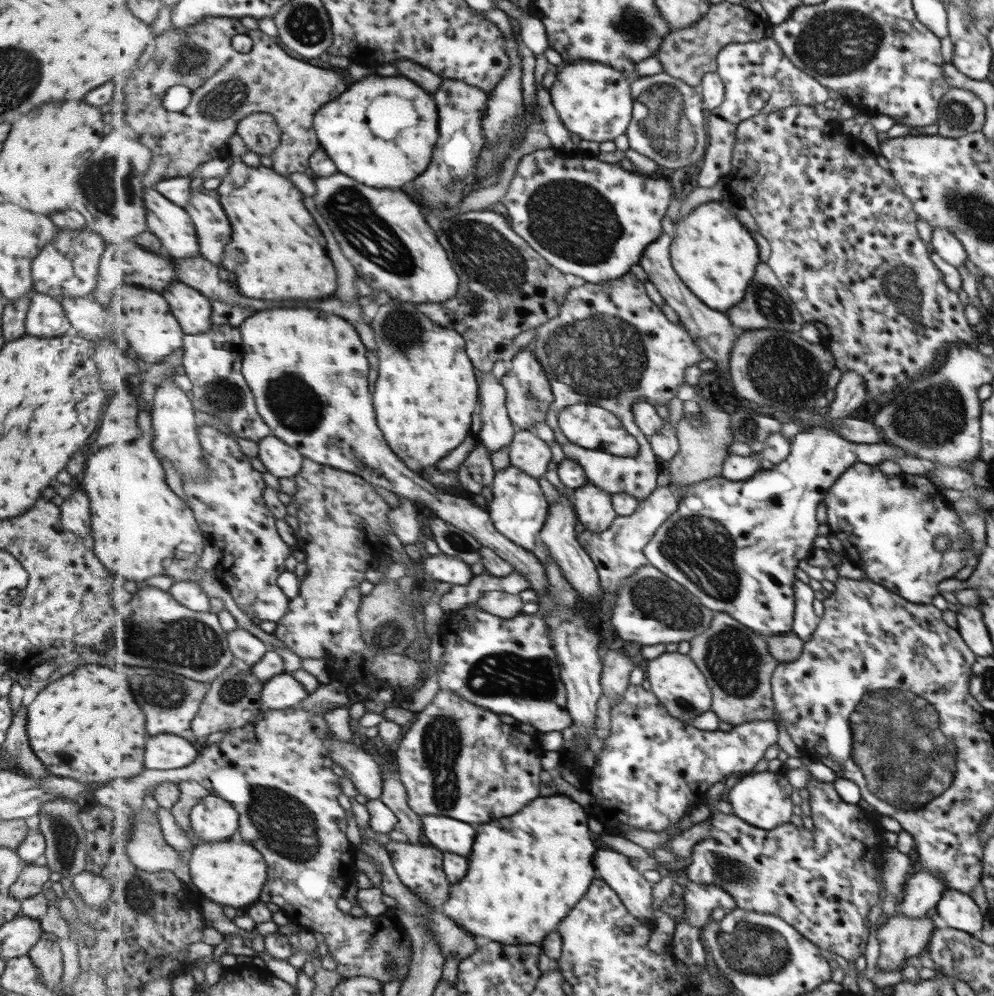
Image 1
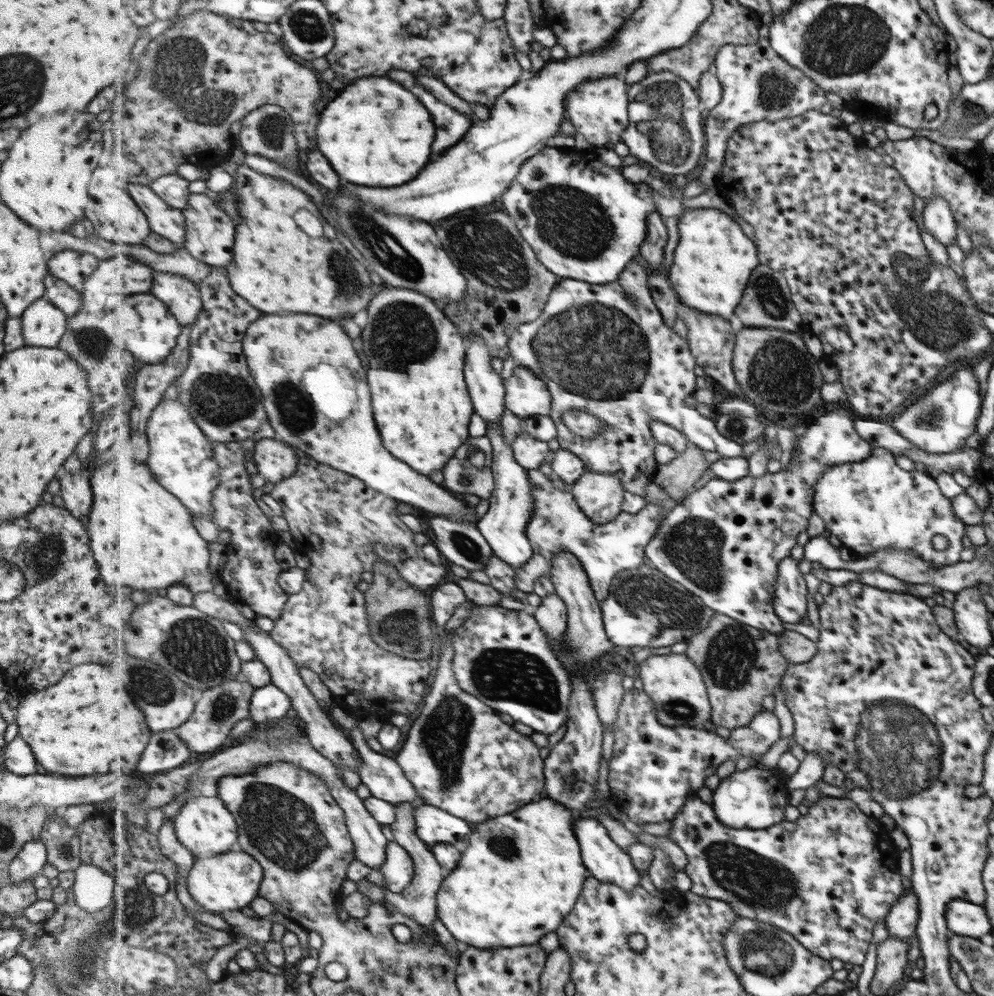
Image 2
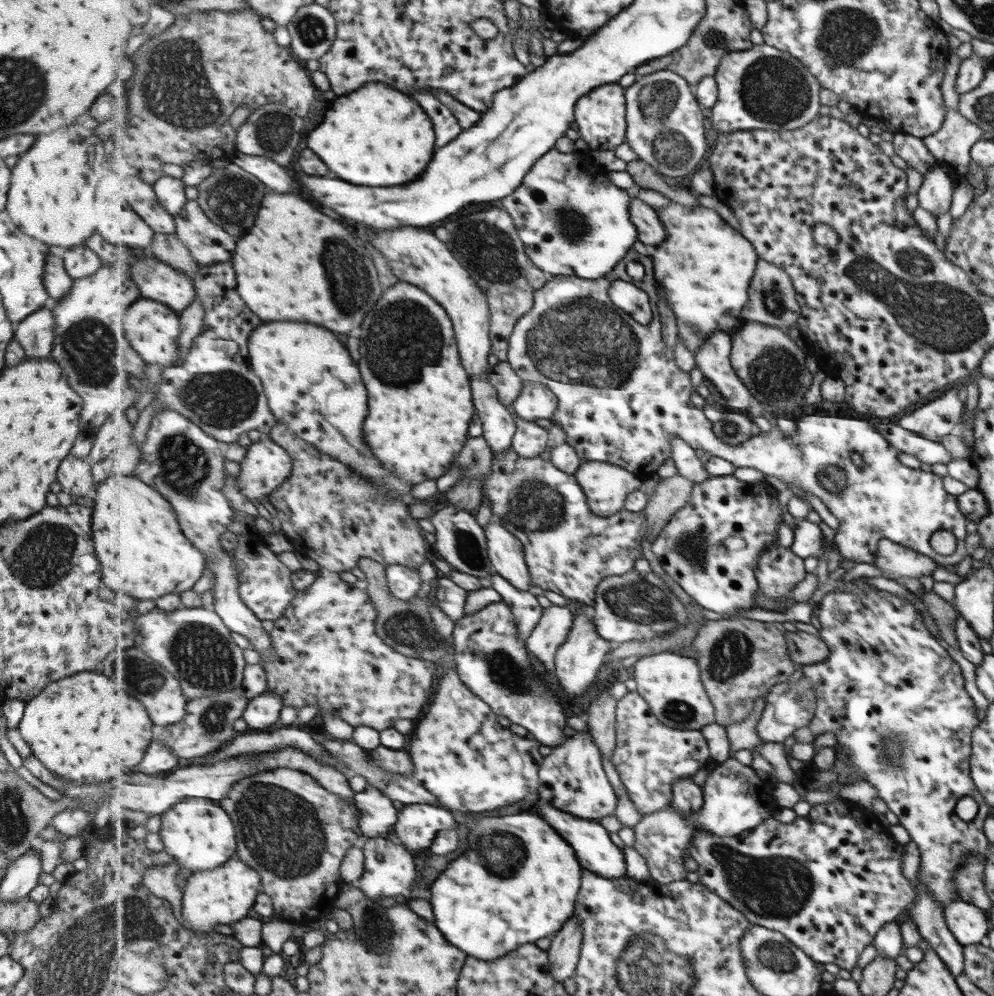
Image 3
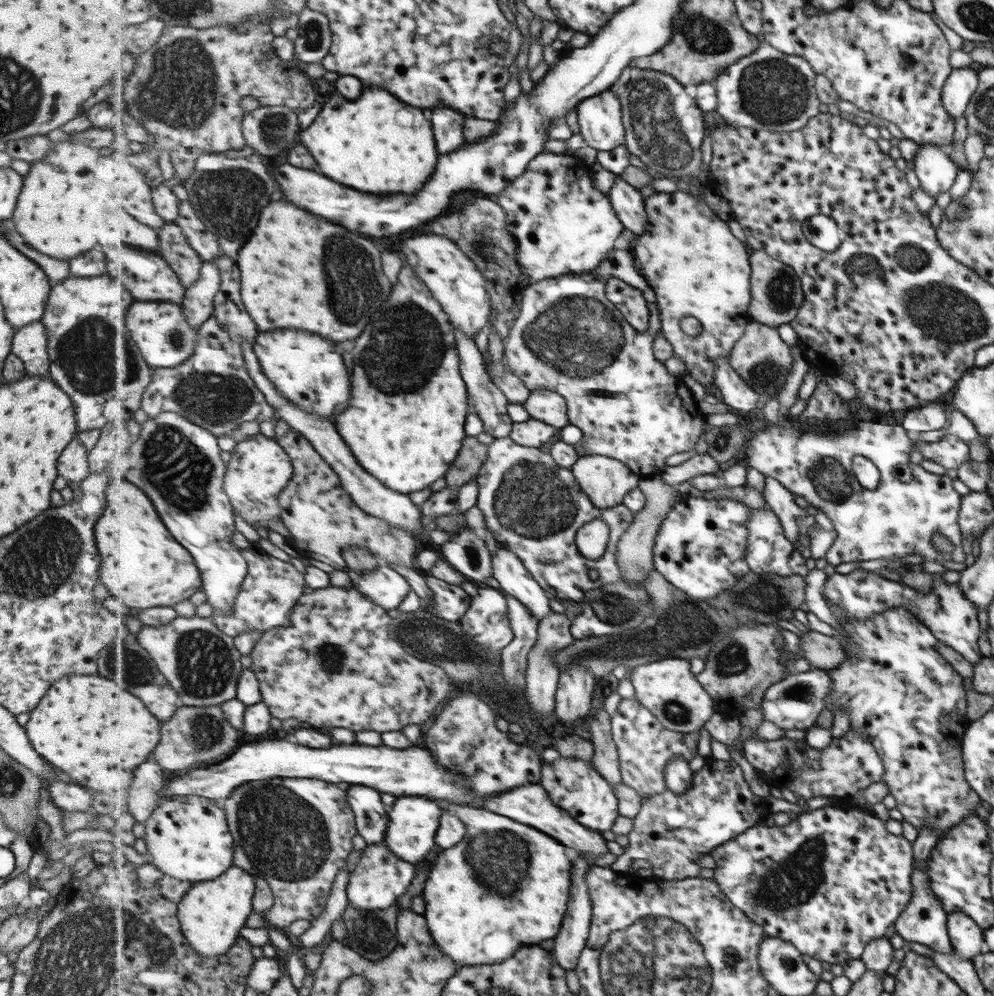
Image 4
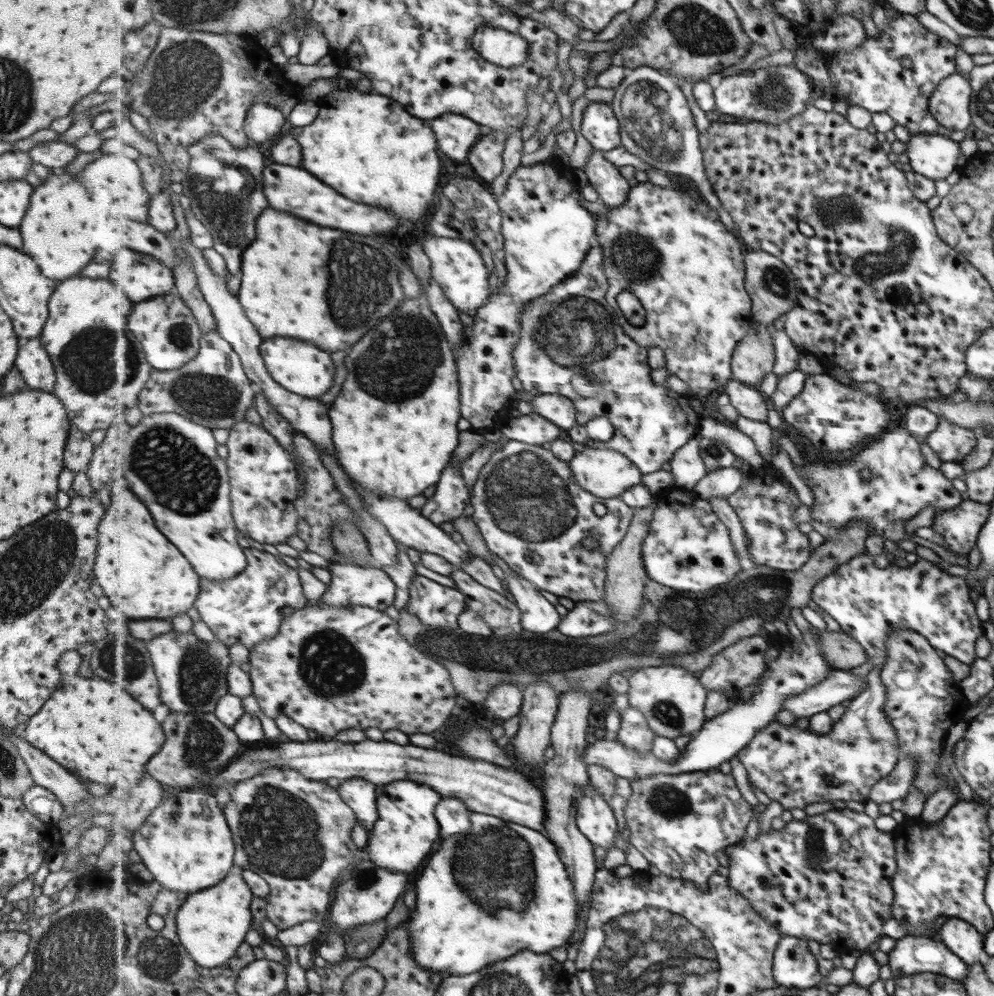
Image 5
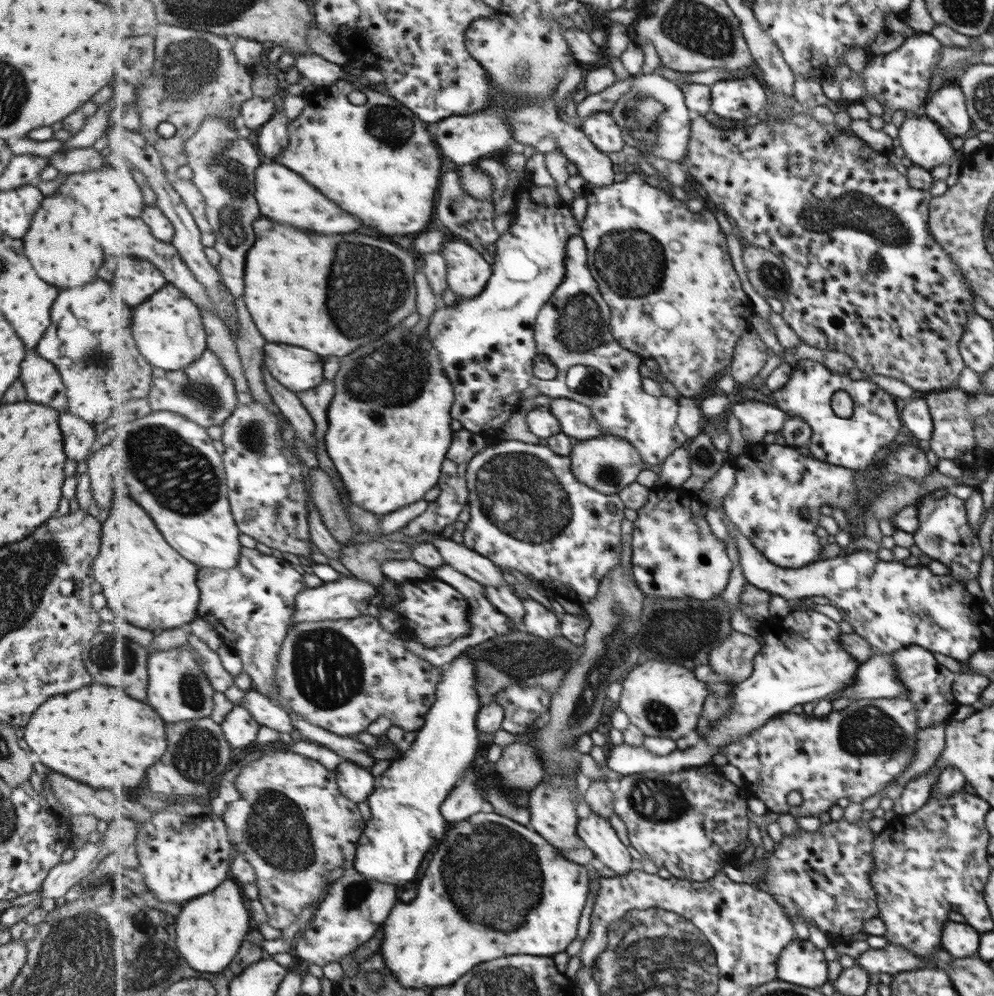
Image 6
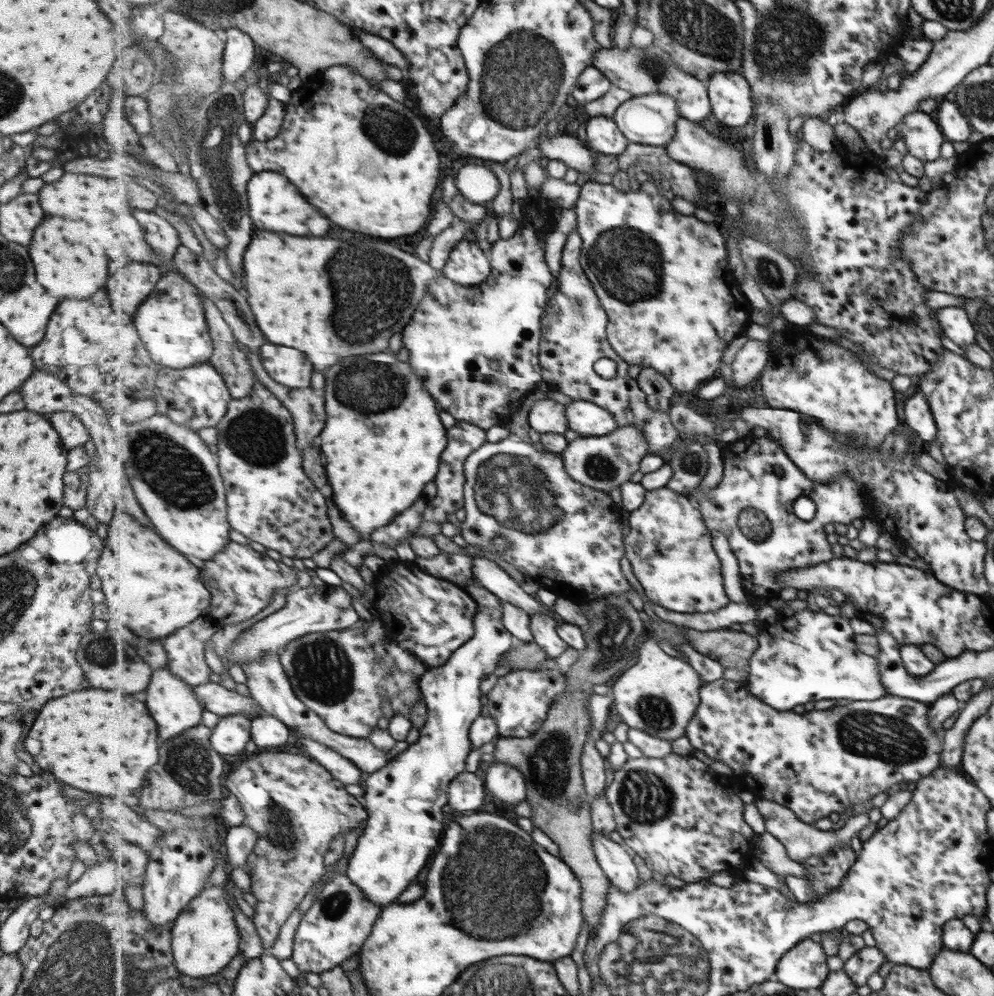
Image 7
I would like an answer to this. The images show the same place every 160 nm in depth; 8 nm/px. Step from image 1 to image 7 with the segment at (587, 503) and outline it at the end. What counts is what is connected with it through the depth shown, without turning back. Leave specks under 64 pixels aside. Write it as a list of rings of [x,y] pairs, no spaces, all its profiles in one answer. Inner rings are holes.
[[[633,425],[619,427],[605,436],[579,436],[569,443],[561,455],[571,478],[608,493],[633,478],[633,474],[642,468],[642,460],[648,452],[649,443],[644,432]]]

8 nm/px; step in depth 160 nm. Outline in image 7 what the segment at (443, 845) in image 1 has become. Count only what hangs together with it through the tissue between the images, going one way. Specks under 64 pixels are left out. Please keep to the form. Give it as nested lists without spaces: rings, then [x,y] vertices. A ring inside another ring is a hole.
[[[472,576],[472,584],[465,584],[463,588],[478,602],[478,614],[474,616],[476,630],[474,637],[463,644],[463,646],[459,648],[458,651],[455,651],[454,656],[452,656],[447,663],[443,664],[443,666],[431,667],[428,672],[421,676],[420,685],[422,686],[422,694],[424,695],[424,699],[427,703],[428,717],[425,726],[419,730],[419,738],[413,744],[410,744],[407,749],[392,759],[389,766],[381,768],[381,770],[369,775],[369,777],[366,779],[366,794],[364,799],[366,800],[365,807],[370,814],[370,818],[365,823],[366,829],[358,838],[355,851],[353,851],[349,857],[346,874],[349,878],[351,878],[351,880],[354,880],[355,884],[359,885],[359,888],[363,889],[365,896],[367,896],[367,898],[369,898],[373,904],[379,904],[379,906],[382,906],[383,908],[393,903],[397,903],[399,896],[401,896],[401,894],[407,890],[407,886],[411,886],[411,884],[417,882],[417,878],[421,880],[419,877],[421,870],[425,870],[425,866],[429,866],[427,862],[429,862],[429,858],[431,858],[433,850],[439,846],[441,832],[443,832],[443,828],[445,828],[445,826],[443,826],[443,818],[445,818],[445,814],[443,814],[443,808],[448,805],[448,800],[450,799],[450,785],[455,779],[459,777],[459,775],[461,775],[461,773],[466,772],[465,764],[467,764],[467,758],[469,758],[469,754],[471,754],[472,750],[470,730],[472,724],[474,724],[474,722],[481,716],[481,710],[483,710],[483,708],[481,708],[481,698],[483,698],[481,684],[483,684],[483,680],[485,680],[489,674],[493,674],[493,672],[497,670],[497,666],[500,664],[502,656],[505,655],[506,652],[509,652],[513,647],[517,646],[519,643],[517,638],[504,623],[502,600],[494,592],[491,592],[488,588],[485,588],[481,582],[474,578],[474,576]]]

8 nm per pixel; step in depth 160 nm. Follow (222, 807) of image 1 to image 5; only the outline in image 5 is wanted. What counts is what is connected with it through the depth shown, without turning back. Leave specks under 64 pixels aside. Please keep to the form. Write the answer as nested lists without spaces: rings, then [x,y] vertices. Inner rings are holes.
[[[205,790],[169,792],[164,802],[149,815],[145,824],[130,837],[135,845],[135,850],[142,856],[142,862],[153,873],[154,880],[161,883],[166,889],[179,891],[185,896],[195,894],[207,887],[214,887],[236,869],[234,863],[236,844],[226,812],[218,804],[216,796]]]

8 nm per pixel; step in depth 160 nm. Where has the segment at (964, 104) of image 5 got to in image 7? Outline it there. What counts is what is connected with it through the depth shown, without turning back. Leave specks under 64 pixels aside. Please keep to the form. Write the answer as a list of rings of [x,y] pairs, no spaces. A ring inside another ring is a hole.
[[[950,97],[940,99],[936,105],[936,111],[937,126],[945,140],[963,142],[968,139],[972,129]]]

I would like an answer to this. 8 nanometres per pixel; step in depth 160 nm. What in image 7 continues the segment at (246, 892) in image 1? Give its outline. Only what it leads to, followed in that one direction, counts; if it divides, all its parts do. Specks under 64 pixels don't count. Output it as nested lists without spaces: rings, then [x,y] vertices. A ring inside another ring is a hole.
[[[207,887],[199,897],[191,901],[170,929],[174,957],[178,970],[183,975],[203,978],[219,974],[241,952],[241,932],[236,913],[227,900],[225,887]]]

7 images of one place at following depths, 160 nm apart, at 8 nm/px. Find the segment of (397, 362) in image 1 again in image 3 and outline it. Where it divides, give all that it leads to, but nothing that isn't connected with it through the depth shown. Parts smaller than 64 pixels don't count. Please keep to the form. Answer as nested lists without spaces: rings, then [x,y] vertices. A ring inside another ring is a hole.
[[[399,282],[385,291],[385,300],[381,298],[377,302],[377,306],[369,312],[367,320],[361,326],[363,334],[361,334],[361,362],[359,366],[363,368],[363,380],[367,380],[367,388],[371,388],[371,416],[367,416],[367,442],[371,444],[371,448],[375,448],[375,454],[379,456],[379,460],[383,460],[383,464],[387,464],[387,468],[391,468],[393,472],[399,472],[401,478],[411,480],[414,485],[421,484],[425,480],[441,478],[449,470],[451,462],[454,462],[455,456],[459,454],[466,441],[470,437],[470,427],[474,417],[476,416],[476,406],[474,403],[474,389],[470,381],[470,373],[462,363],[462,356],[458,348],[458,340],[454,331],[454,322],[448,316],[446,309],[439,304],[438,300],[431,297],[425,290],[410,284],[409,282]]]

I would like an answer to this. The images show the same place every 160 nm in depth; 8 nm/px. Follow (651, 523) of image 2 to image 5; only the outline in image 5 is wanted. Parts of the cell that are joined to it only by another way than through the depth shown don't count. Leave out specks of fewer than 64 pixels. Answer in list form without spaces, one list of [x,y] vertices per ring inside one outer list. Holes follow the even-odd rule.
[[[509,440],[493,453],[483,467],[474,484],[471,500],[474,508],[471,517],[484,534],[488,547],[513,571],[523,575],[540,589],[574,602],[605,598],[608,560],[615,547],[625,538],[633,520],[633,507],[621,496],[605,499],[595,496],[578,483],[570,463],[559,460],[551,449]],[[595,504],[604,504],[606,514],[597,516]],[[587,537],[597,539],[600,546],[596,550],[589,550],[584,545]]]

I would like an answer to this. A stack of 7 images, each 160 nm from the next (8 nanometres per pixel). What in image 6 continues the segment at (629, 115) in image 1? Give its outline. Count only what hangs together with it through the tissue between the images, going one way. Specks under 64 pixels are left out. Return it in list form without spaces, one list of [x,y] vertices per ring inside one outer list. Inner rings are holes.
[[[598,112],[584,119],[582,131],[604,153],[621,152],[627,145],[622,128],[610,112]]]

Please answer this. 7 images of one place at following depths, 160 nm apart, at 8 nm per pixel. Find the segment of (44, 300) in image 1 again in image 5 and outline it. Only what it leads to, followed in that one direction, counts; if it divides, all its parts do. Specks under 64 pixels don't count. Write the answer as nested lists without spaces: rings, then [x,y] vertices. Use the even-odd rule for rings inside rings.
[[[38,338],[19,342],[15,356],[15,368],[21,372],[25,384],[33,390],[52,392],[55,382],[52,362],[43,350]]]

